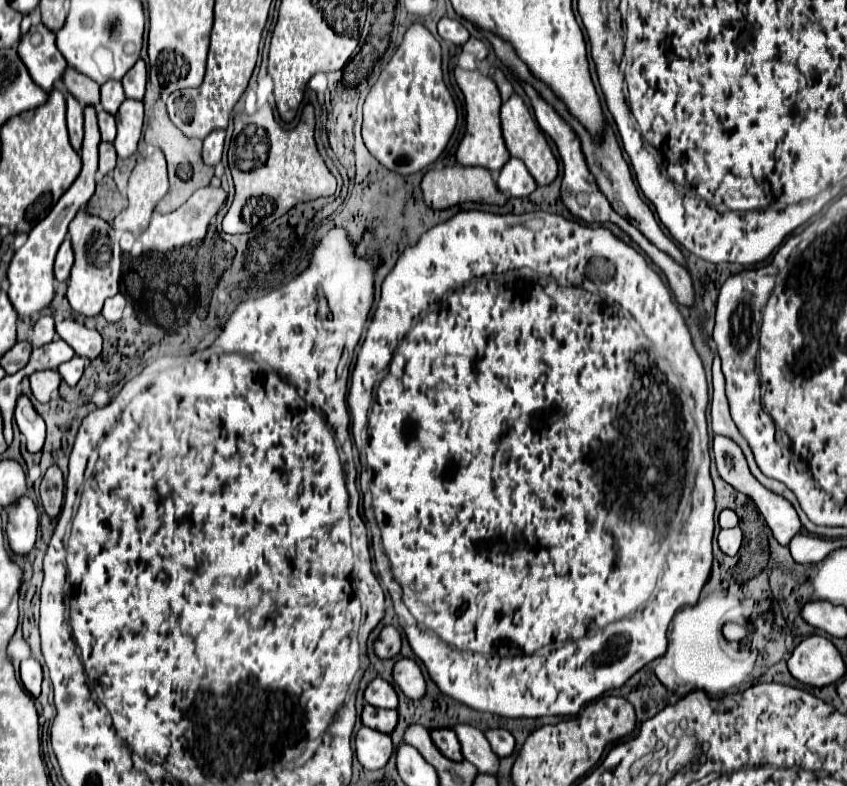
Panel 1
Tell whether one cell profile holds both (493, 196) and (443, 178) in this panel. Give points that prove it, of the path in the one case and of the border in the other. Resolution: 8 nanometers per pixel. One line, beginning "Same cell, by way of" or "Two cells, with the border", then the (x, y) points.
Same cell, by way of (467, 188)

